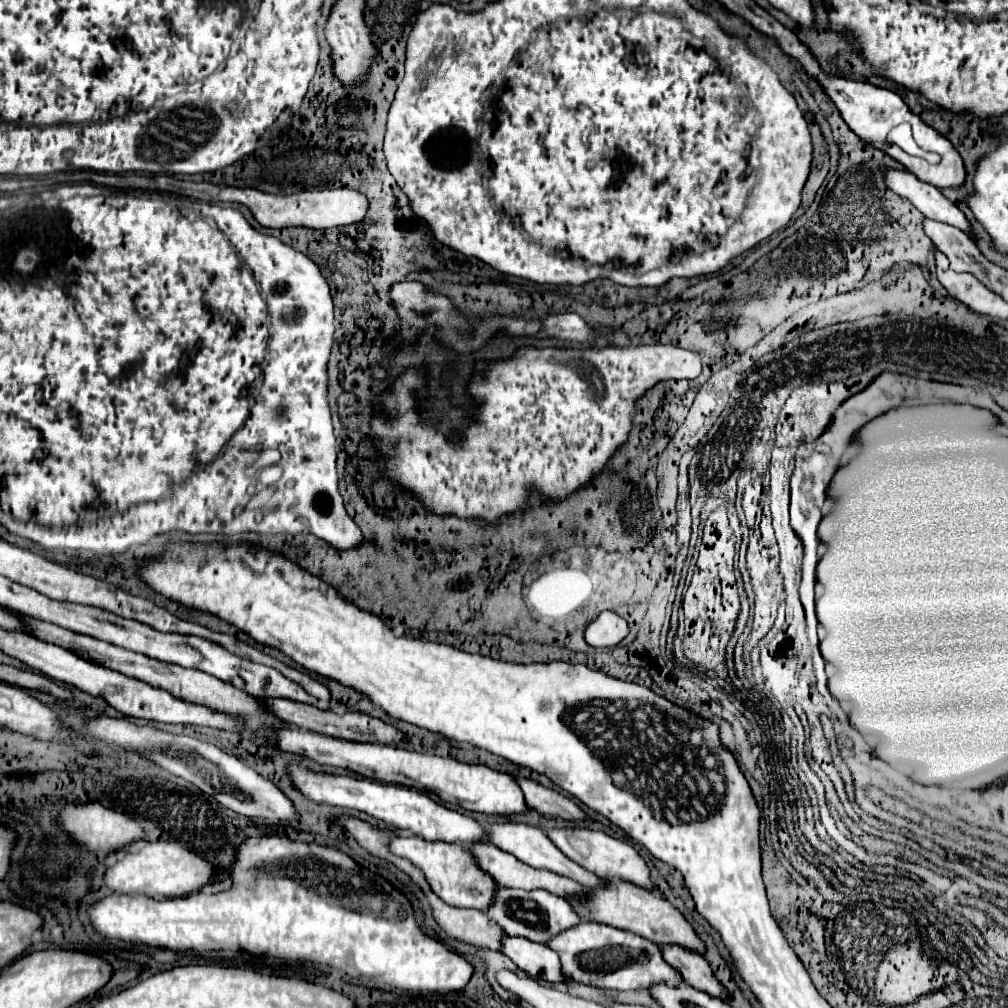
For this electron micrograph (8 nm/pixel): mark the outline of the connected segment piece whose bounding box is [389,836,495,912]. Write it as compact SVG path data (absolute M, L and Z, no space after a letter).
M391 836L389 840L389 852L401 858L407 858L415 868L419 868L431 890L449 906L455 908L477 908L483 910L489 908L489 900L493 896L493 878L489 874L481 872L473 858L469 858L467 848L461 844L447 844L447 842L427 842L419 836Z

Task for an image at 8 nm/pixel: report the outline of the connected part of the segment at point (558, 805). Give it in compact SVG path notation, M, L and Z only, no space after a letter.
M517 776L513 780L521 788L527 806L539 810L543 816L559 816L565 820L583 820L585 818L585 814L577 808L577 804L573 804L563 794L549 790L549 788L537 784L535 780L529 780L529 778Z

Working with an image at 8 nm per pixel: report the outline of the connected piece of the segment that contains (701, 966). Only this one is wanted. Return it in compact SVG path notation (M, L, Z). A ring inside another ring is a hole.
M659 944L659 948L665 962L669 962L677 972L681 972L681 976L689 980L689 984L701 988L703 992L709 992L711 996L727 998L725 988L715 980L707 960L701 954L679 944Z

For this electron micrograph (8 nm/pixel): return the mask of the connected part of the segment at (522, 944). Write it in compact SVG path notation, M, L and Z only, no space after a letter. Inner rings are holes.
M503 936L499 952L509 956L531 978L543 978L549 982L565 980L565 976L561 976L557 954L545 944L537 944L521 936Z

